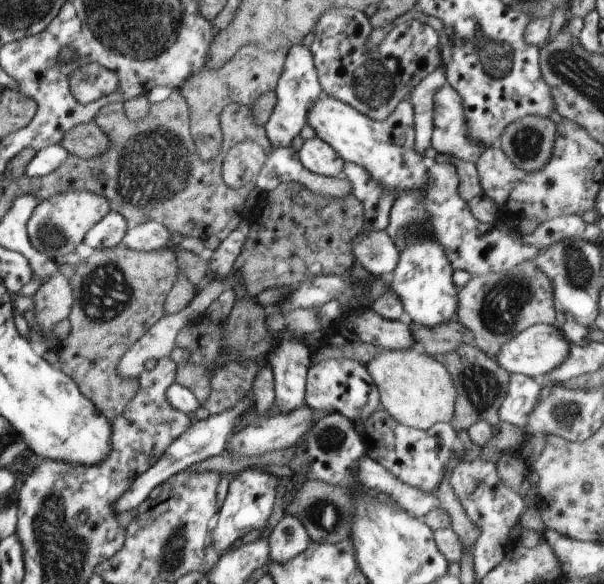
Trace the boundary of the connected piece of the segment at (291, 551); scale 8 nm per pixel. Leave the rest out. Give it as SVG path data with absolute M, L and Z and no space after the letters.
M285 513L278 524L273 527L268 539L270 559L279 562L289 561L295 555L303 553L312 541L303 523L289 513Z

